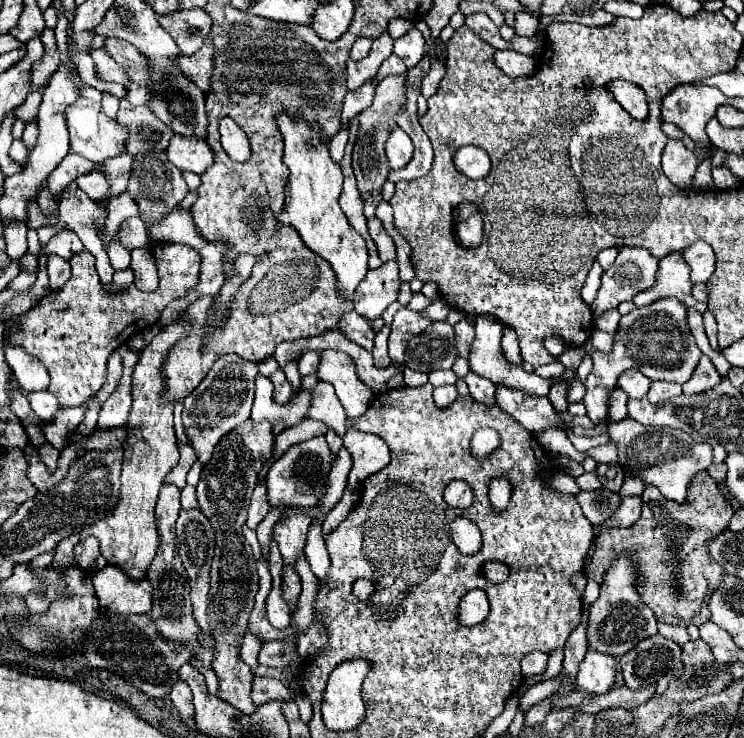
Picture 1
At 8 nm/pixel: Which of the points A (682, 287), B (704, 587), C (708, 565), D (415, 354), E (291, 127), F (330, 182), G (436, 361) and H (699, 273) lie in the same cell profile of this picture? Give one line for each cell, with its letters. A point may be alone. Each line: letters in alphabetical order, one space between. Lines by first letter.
A
B C
D G
E F
H

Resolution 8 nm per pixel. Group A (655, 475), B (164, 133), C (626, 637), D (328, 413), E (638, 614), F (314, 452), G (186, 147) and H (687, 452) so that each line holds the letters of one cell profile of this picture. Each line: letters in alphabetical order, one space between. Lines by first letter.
A H
B
C E
D
F
G

